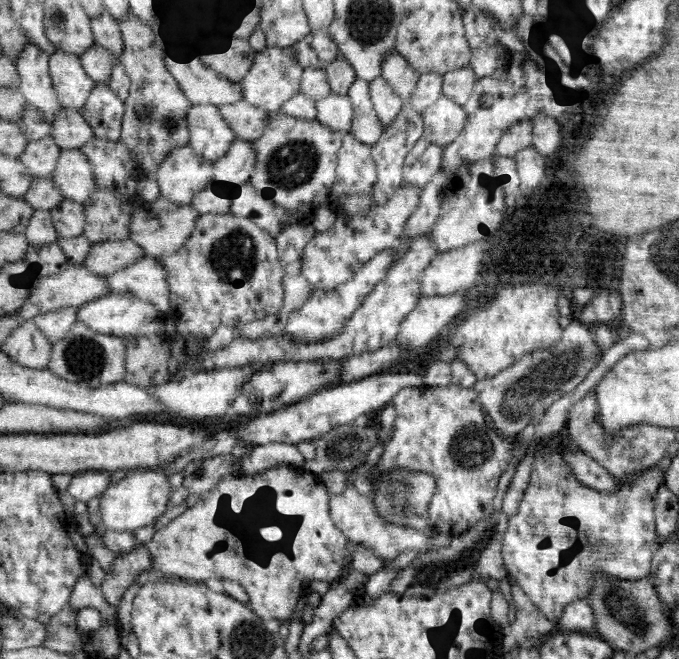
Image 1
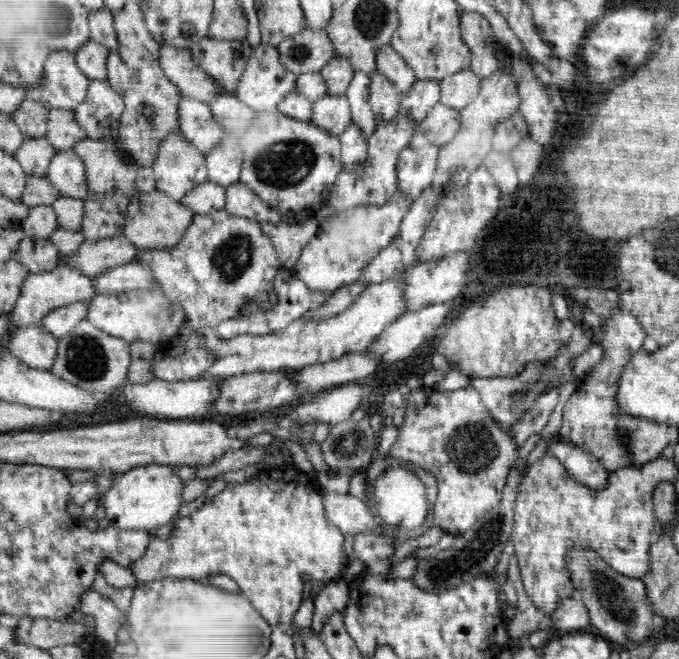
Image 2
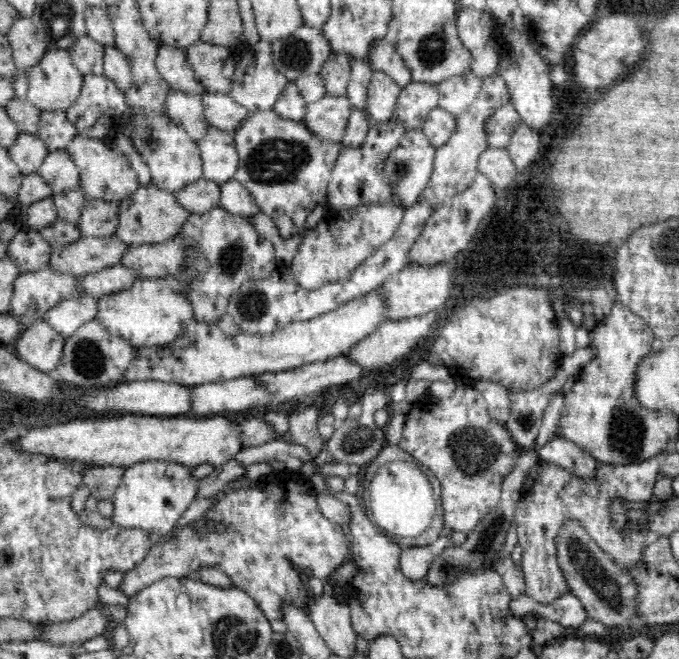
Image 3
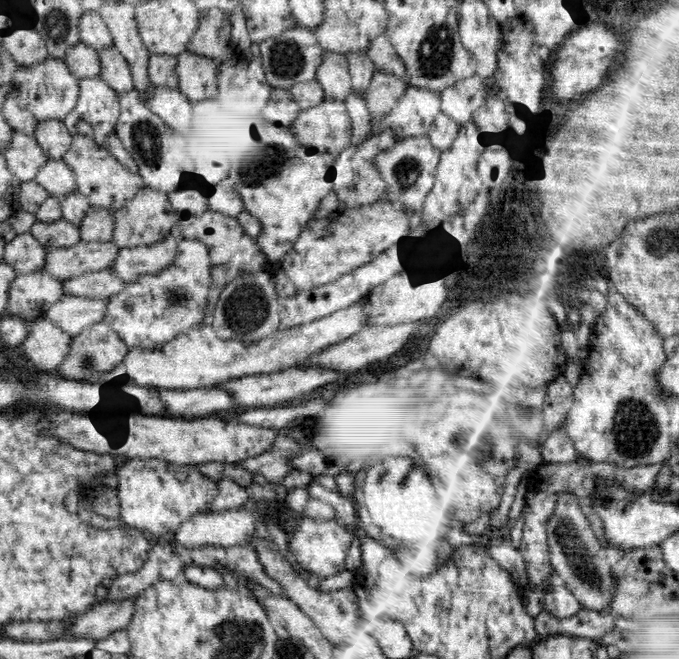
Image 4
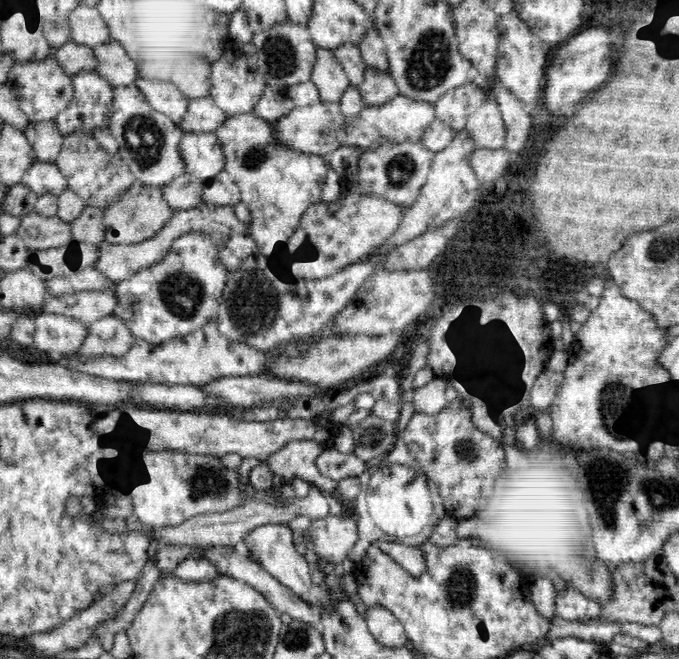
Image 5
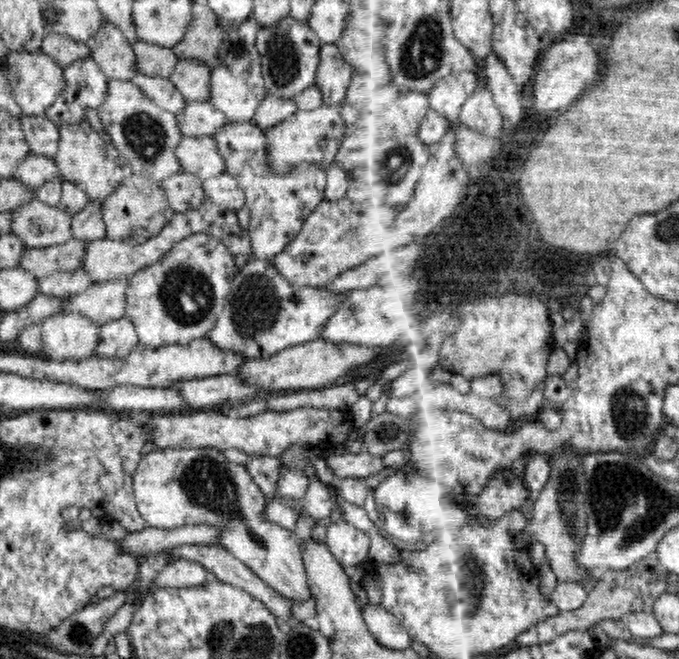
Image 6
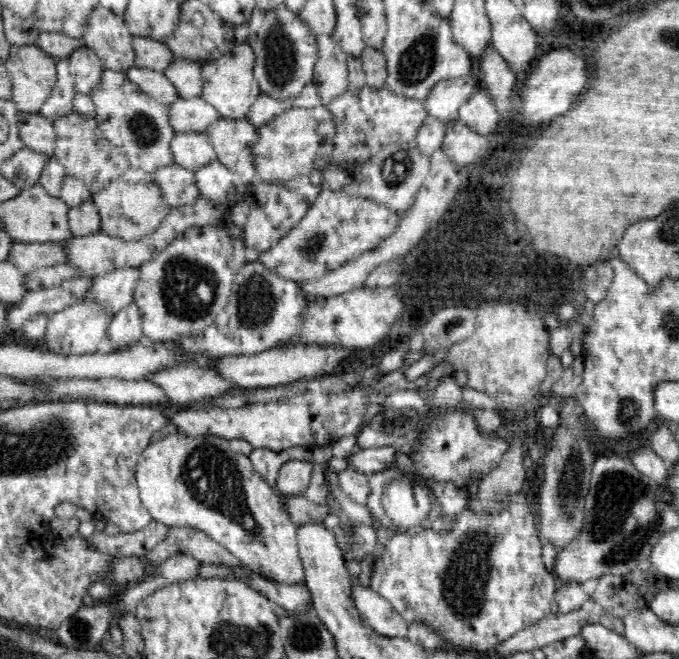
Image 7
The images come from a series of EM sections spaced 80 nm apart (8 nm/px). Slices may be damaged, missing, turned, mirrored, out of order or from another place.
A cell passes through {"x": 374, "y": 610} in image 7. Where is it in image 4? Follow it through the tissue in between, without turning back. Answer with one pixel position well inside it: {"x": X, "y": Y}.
{"x": 396, "y": 644}

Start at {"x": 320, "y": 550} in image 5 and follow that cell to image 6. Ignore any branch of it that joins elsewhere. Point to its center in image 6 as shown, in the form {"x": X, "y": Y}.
{"x": 351, "y": 545}

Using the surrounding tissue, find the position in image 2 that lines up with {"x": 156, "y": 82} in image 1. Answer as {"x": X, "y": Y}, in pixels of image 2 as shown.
{"x": 156, "y": 82}

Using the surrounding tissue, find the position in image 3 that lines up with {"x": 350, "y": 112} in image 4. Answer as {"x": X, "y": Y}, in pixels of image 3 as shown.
{"x": 348, "y": 108}

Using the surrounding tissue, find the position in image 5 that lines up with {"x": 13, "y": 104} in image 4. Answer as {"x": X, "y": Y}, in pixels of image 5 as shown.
{"x": 13, "y": 105}

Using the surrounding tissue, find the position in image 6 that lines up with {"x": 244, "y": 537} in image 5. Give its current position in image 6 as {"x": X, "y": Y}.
{"x": 241, "y": 542}

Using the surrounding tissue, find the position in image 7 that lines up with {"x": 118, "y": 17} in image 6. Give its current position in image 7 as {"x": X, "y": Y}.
{"x": 117, "y": 13}

